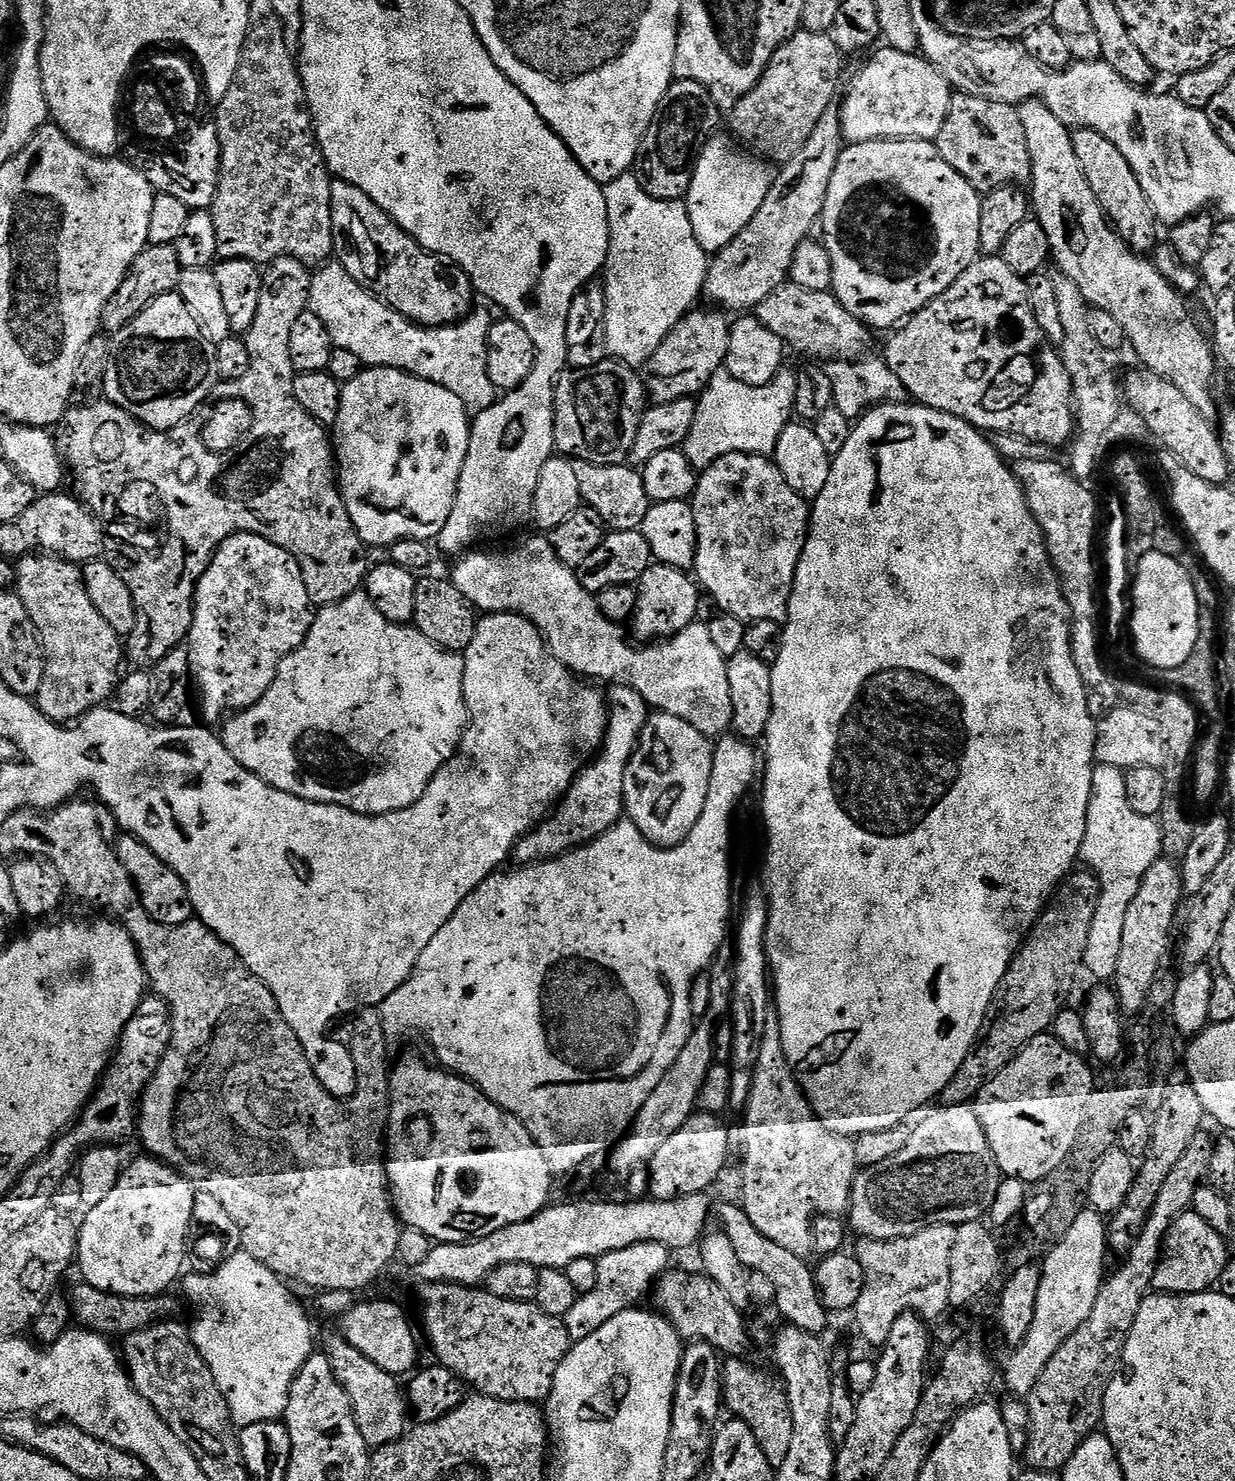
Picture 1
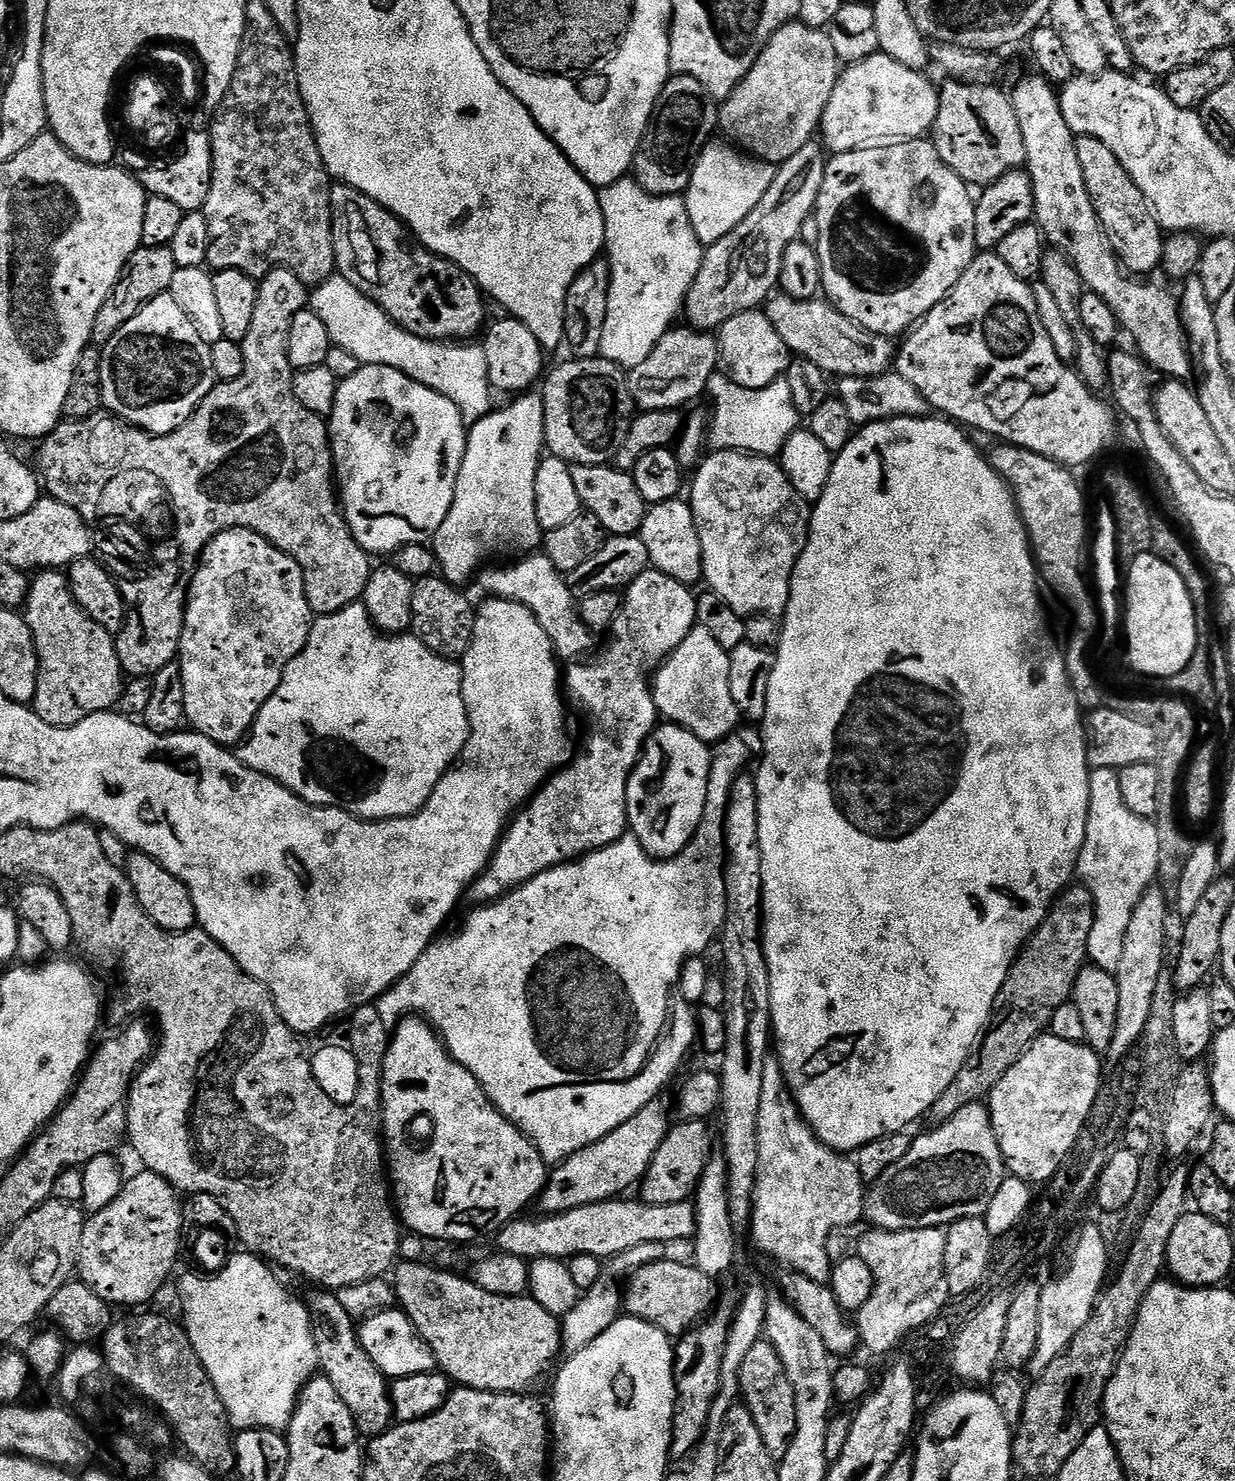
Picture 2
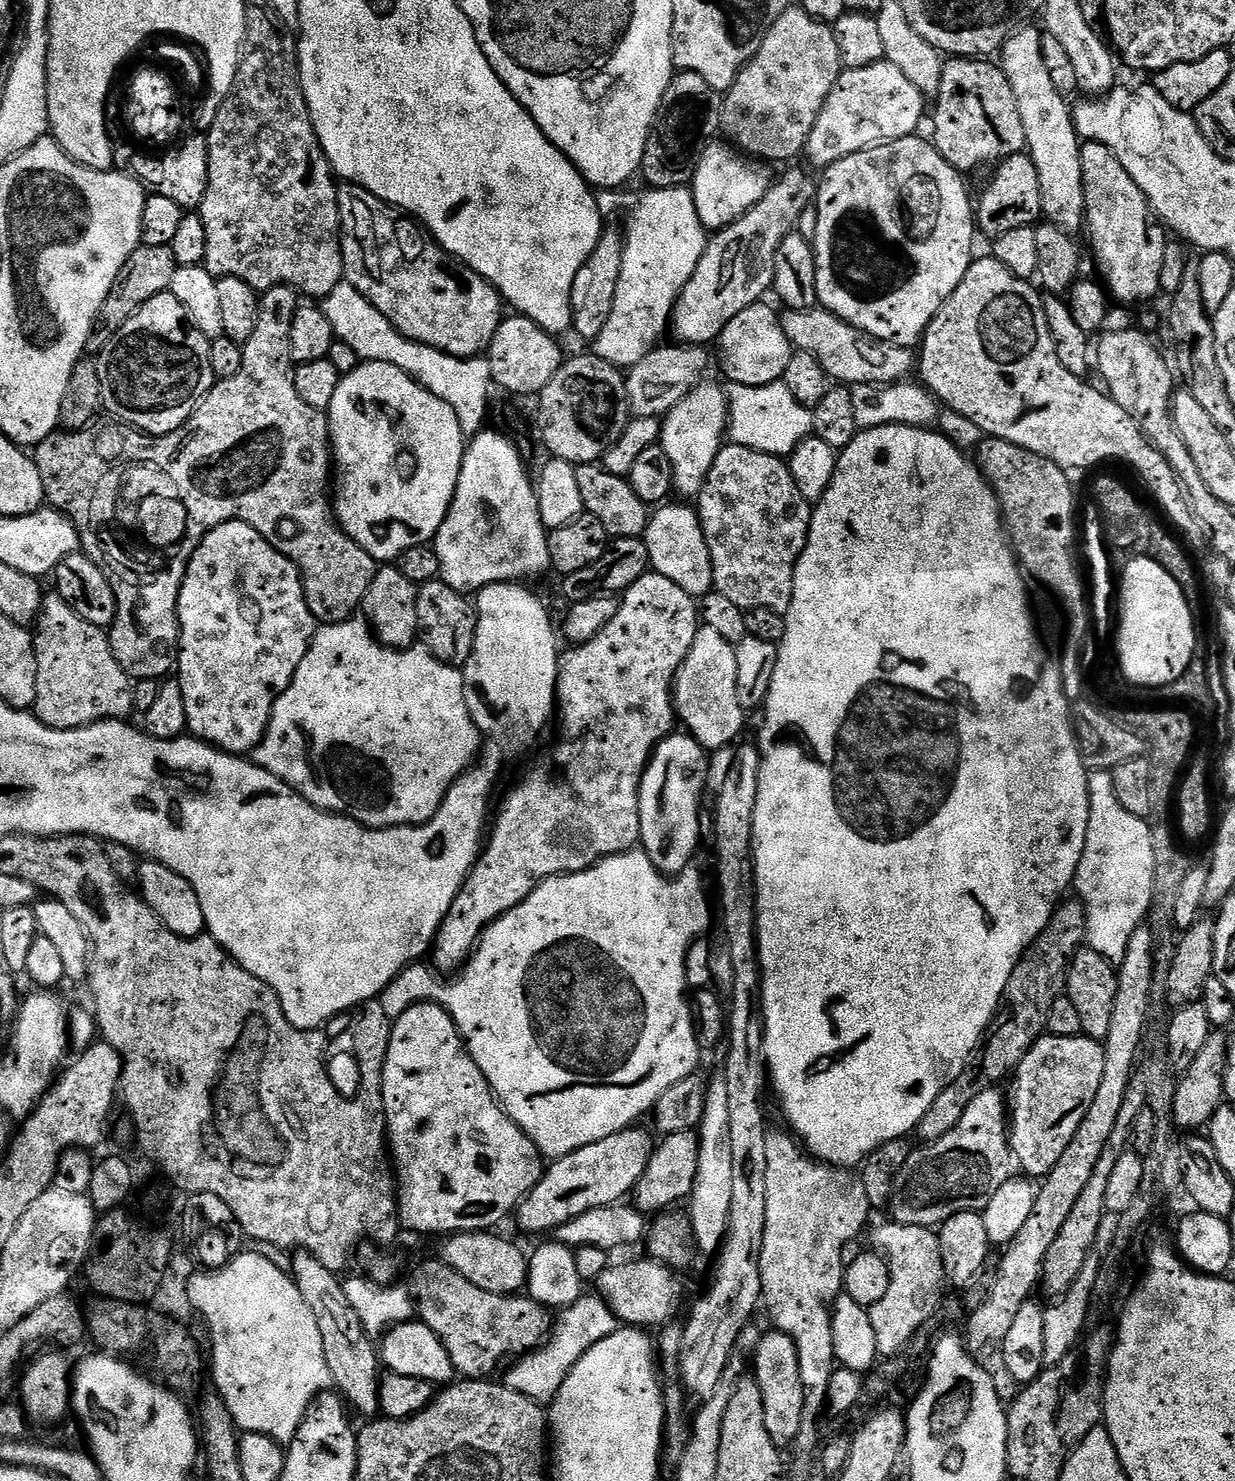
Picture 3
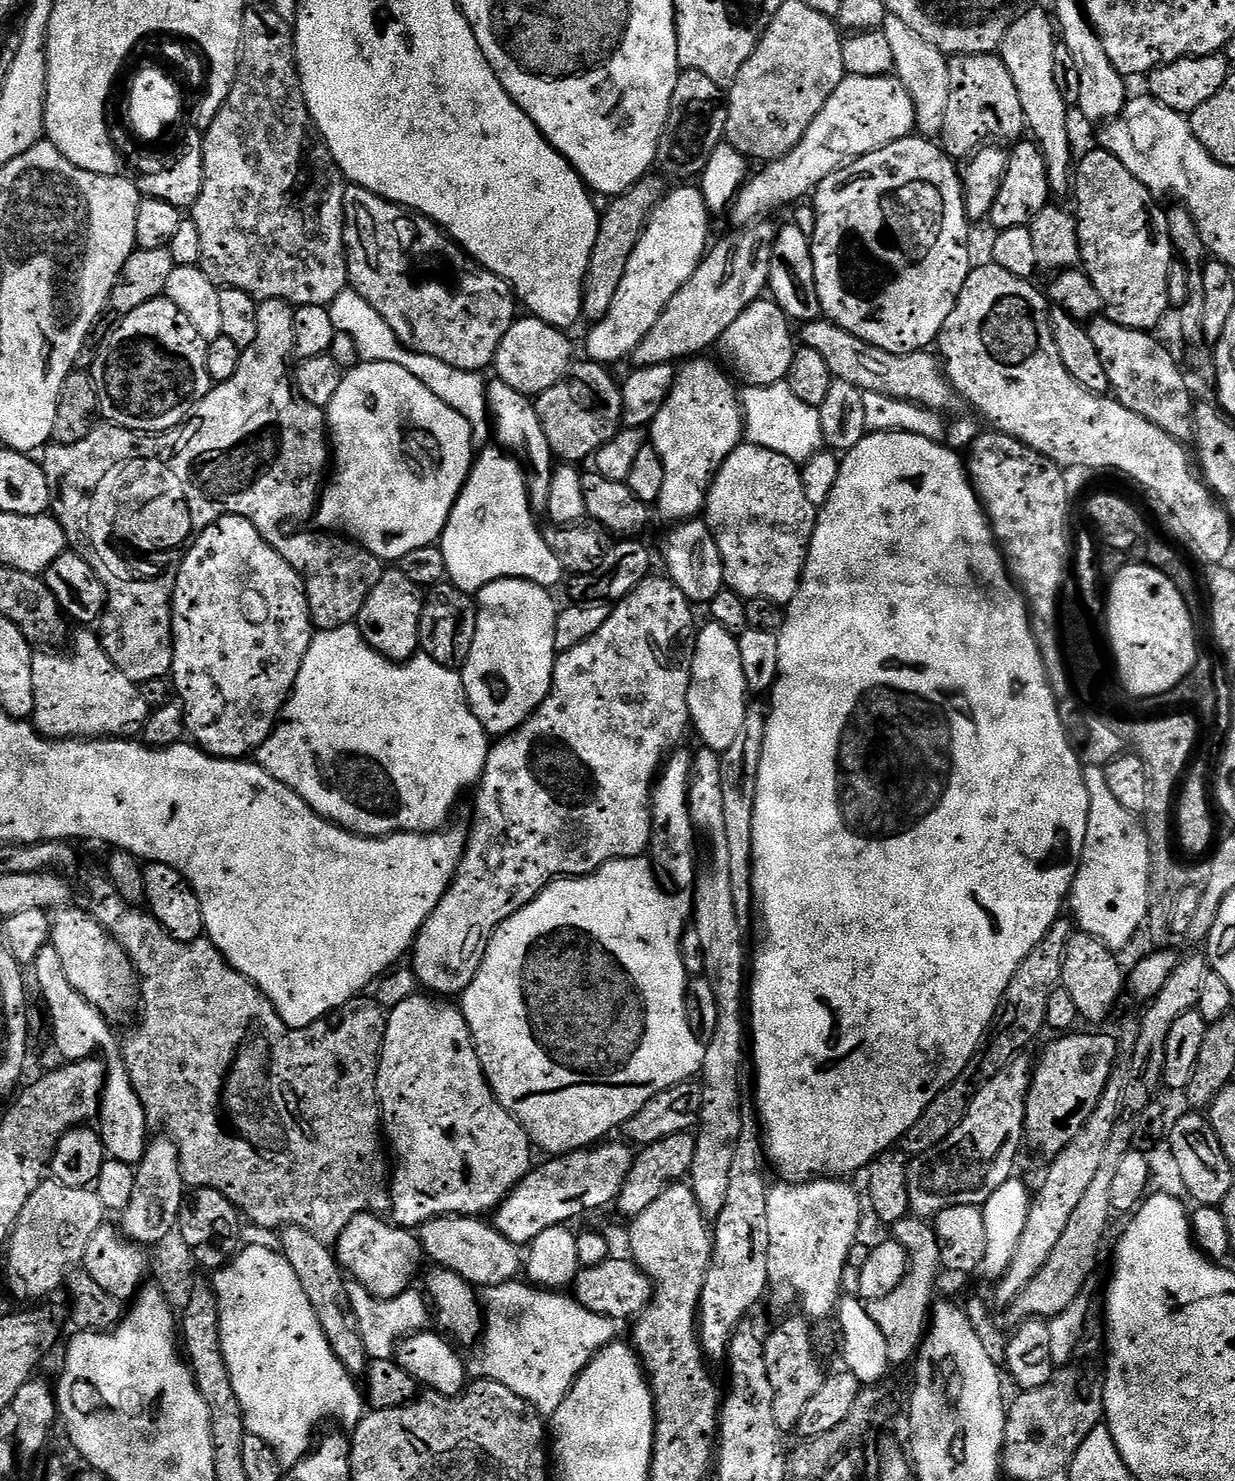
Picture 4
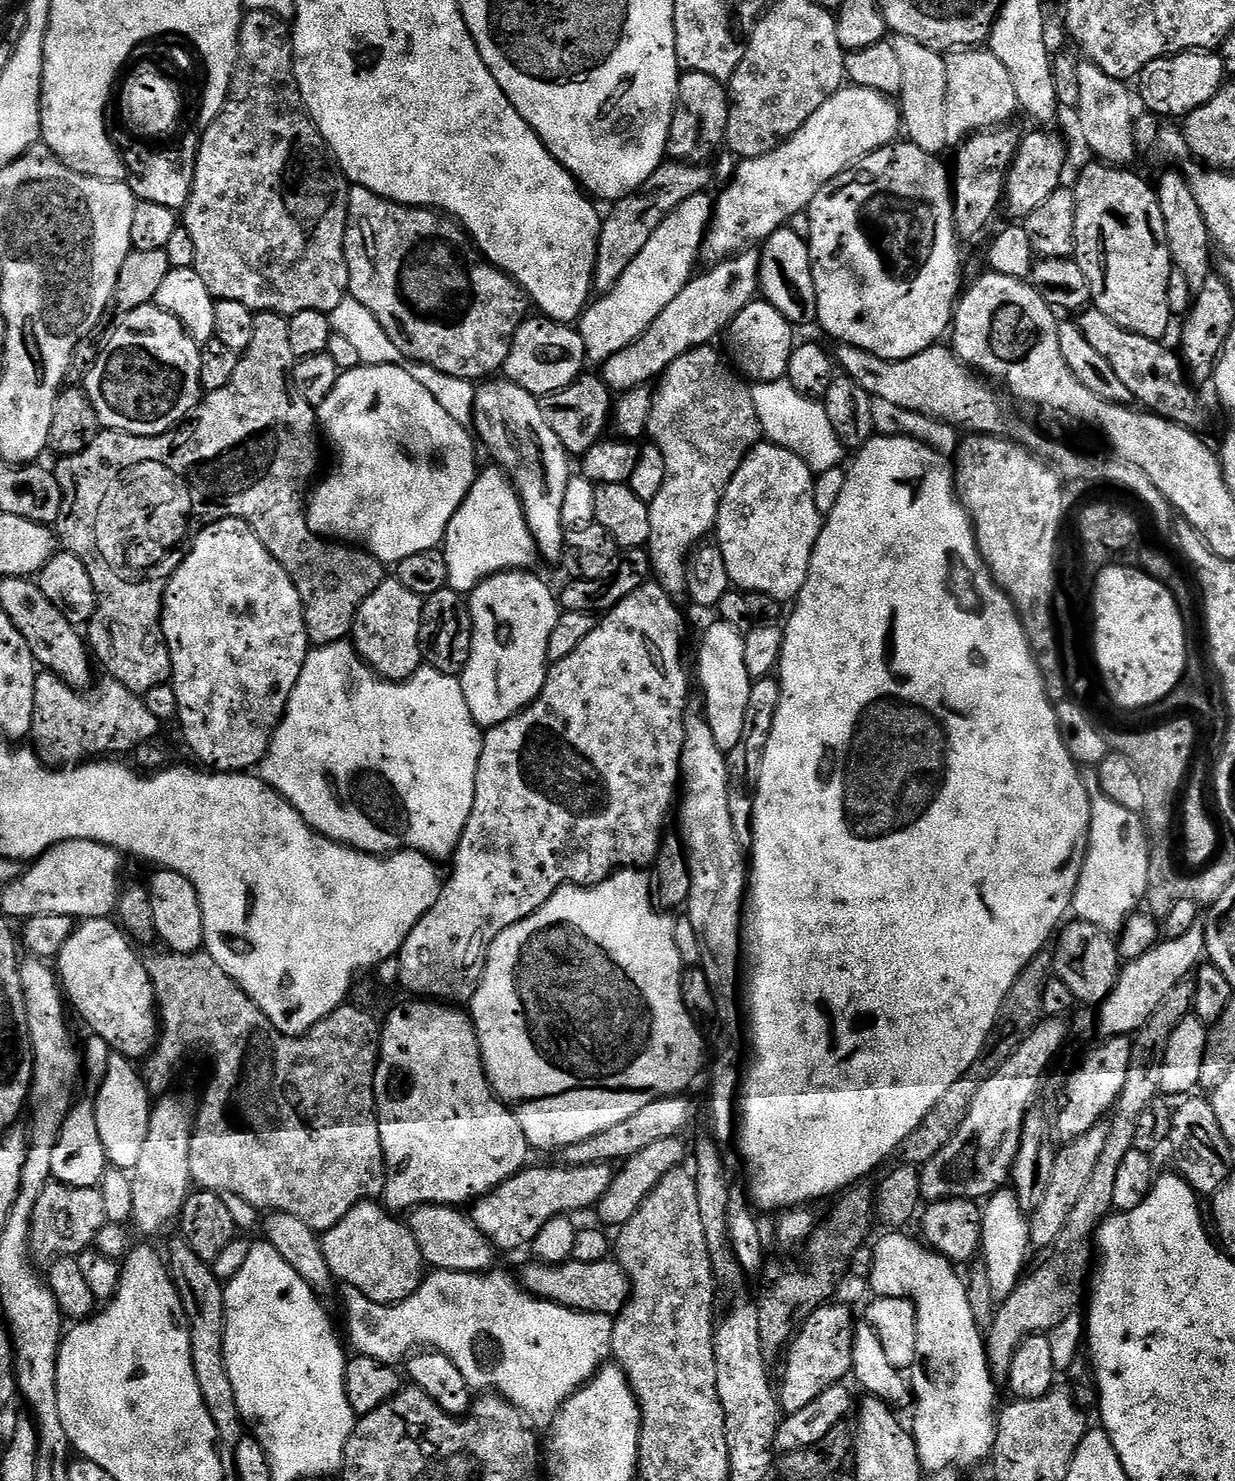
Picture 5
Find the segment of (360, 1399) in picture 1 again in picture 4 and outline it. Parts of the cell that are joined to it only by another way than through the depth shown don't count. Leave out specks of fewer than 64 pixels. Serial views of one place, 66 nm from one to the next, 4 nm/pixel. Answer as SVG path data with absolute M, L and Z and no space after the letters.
M290 1226L283 1229L284 1241L278 1244L279 1251L290 1262L294 1274L298 1274L298 1282L302 1282L302 1290L306 1290L306 1298L310 1298L310 1306L318 1314L318 1320L326 1338L330 1342L330 1350L342 1362L344 1369L352 1373L353 1377L363 1377L369 1362L366 1347L363 1346L359 1333L358 1322L355 1320L354 1310L351 1309L350 1298L347 1297L349 1281L346 1273L336 1261L336 1253L329 1245L323 1244L310 1230Z

